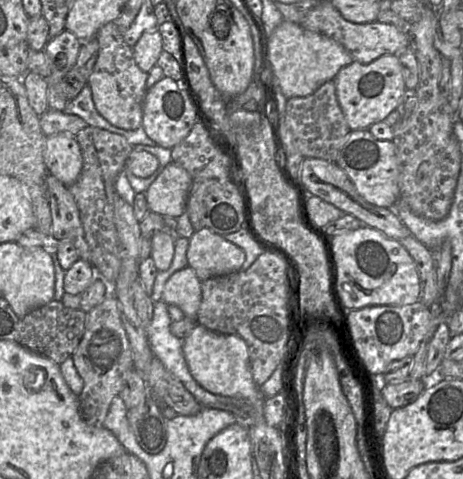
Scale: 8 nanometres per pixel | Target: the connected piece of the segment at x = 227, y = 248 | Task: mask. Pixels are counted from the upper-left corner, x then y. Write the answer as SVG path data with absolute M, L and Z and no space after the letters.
M207 228L195 231L189 239L188 266L201 281L240 271L245 252Z

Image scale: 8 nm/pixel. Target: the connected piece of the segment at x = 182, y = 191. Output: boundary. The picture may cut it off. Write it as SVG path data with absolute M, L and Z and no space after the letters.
M171 162L145 192L148 209L162 216L180 217L187 210L192 183L190 174Z

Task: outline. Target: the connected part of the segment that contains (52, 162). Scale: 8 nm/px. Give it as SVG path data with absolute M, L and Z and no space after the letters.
M58 133L46 137L44 163L48 174L65 186L71 186L80 176L83 160L75 136Z

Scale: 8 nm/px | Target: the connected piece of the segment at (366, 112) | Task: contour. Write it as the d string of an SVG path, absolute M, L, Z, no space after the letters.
M383 55L367 64L353 61L333 80L339 105L351 131L369 129L374 123L384 121L397 108L406 90L398 55Z

